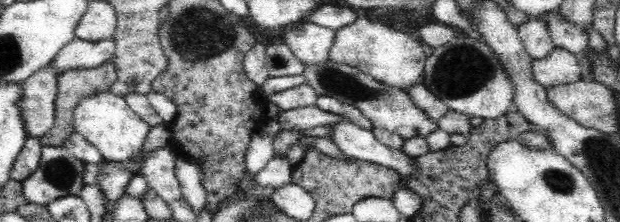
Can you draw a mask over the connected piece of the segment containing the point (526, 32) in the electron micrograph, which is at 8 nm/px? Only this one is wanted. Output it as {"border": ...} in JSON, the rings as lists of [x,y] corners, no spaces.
{"border":[[[530,18],[528,23],[518,28],[518,33],[525,52],[535,61],[541,61],[555,48],[550,30],[540,18]]]}

